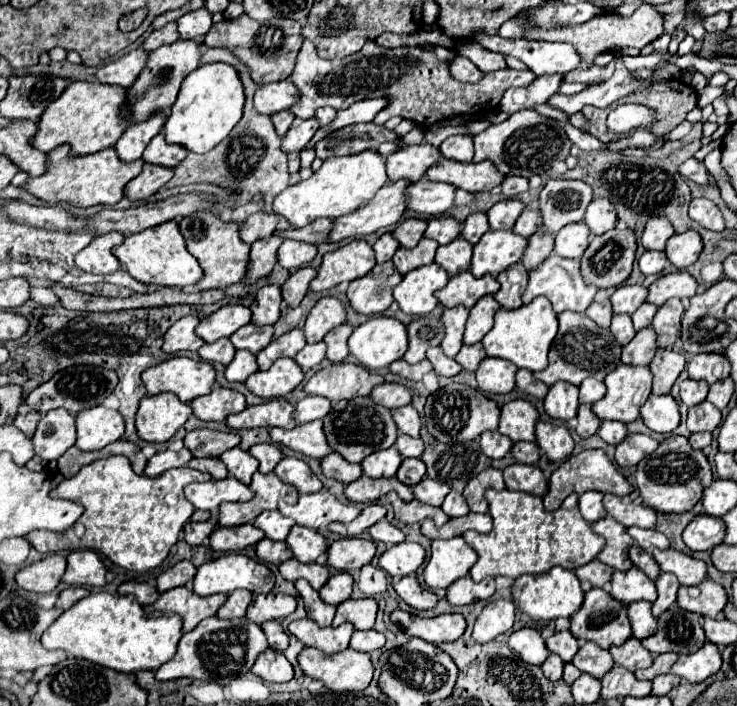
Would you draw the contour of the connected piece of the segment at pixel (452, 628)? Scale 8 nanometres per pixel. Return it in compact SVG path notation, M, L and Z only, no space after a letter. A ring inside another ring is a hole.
M393 610L391 622L401 626L409 636L431 644L455 642L465 632L465 618L461 614L441 614L435 618L419 618L415 614Z

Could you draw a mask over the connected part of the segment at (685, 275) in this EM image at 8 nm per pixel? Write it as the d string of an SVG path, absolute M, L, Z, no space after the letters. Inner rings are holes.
M689 272L665 274L649 286L647 302L663 306L671 298L691 298L697 292L697 286L697 280Z

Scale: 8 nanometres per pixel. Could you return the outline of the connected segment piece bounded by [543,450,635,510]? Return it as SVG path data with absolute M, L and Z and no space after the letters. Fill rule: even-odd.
M583 450L581 454L577 456L571 456L567 458L549 478L549 492L543 496L543 502L545 502L545 510L557 510L561 506L561 502L571 494L571 492L577 492L577 494L583 494L583 492L589 492L589 490L597 490L597 492L611 492L611 494L617 494L617 496L627 496L631 494L635 488L631 482L627 482L627 478L611 464L611 460L607 458L607 454L603 450Z

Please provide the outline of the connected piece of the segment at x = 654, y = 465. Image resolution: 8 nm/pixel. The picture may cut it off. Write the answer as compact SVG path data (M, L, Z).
M669 436L659 444L659 448L643 458L637 464L635 486L643 498L645 506L651 506L657 512L687 512L691 510L703 496L703 490L713 482L711 480L709 460L701 450L689 446L689 440L683 436Z

